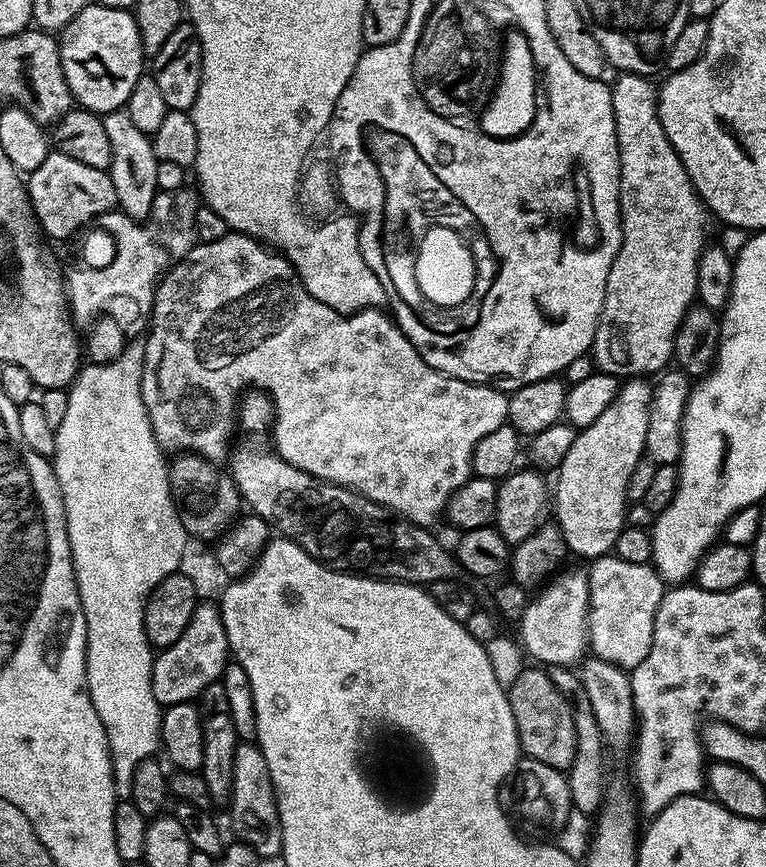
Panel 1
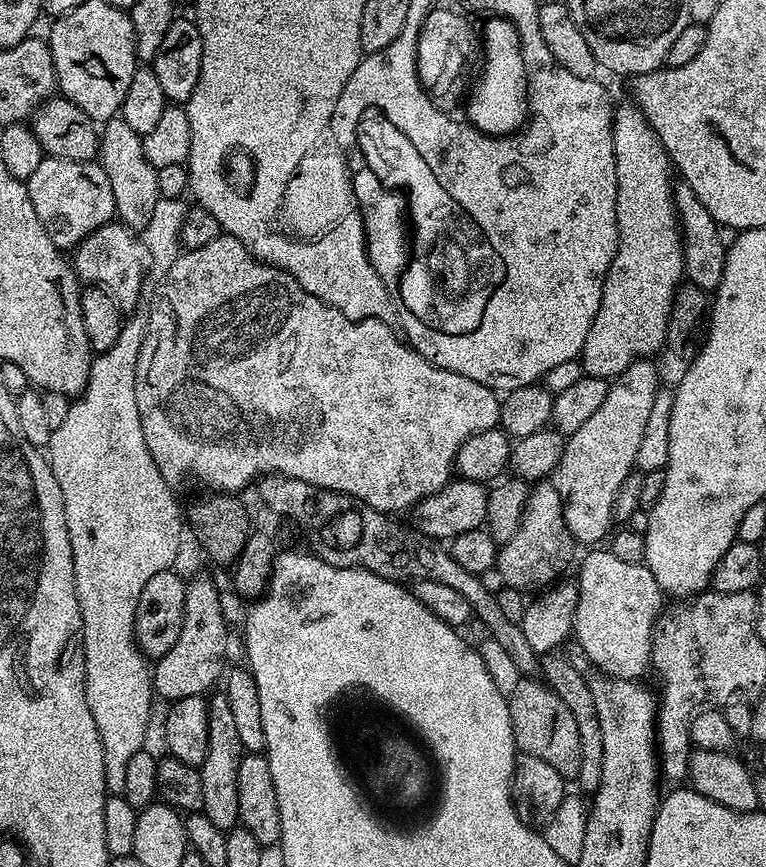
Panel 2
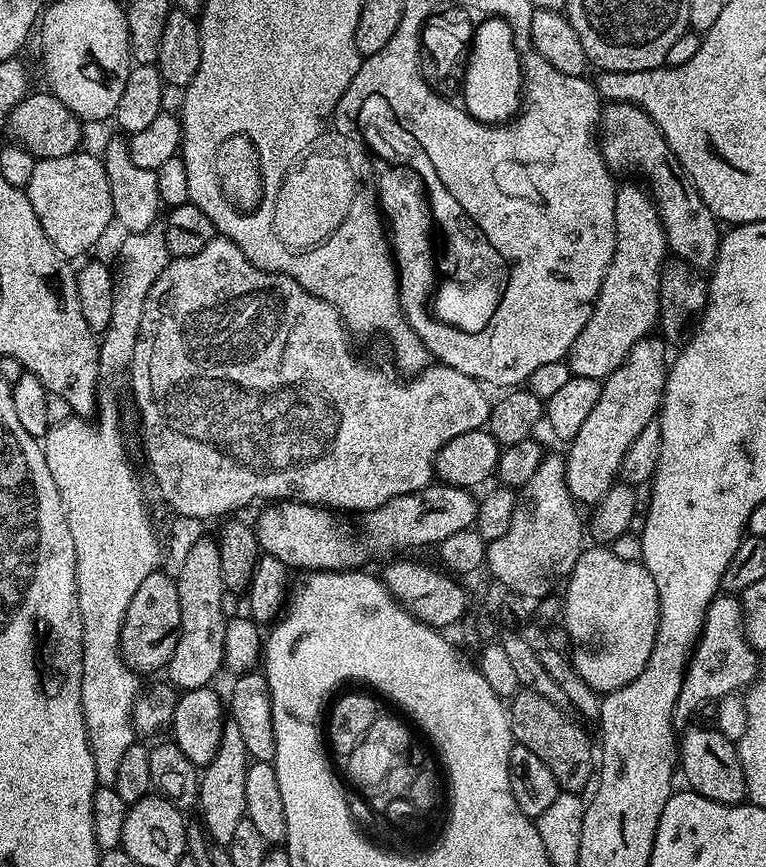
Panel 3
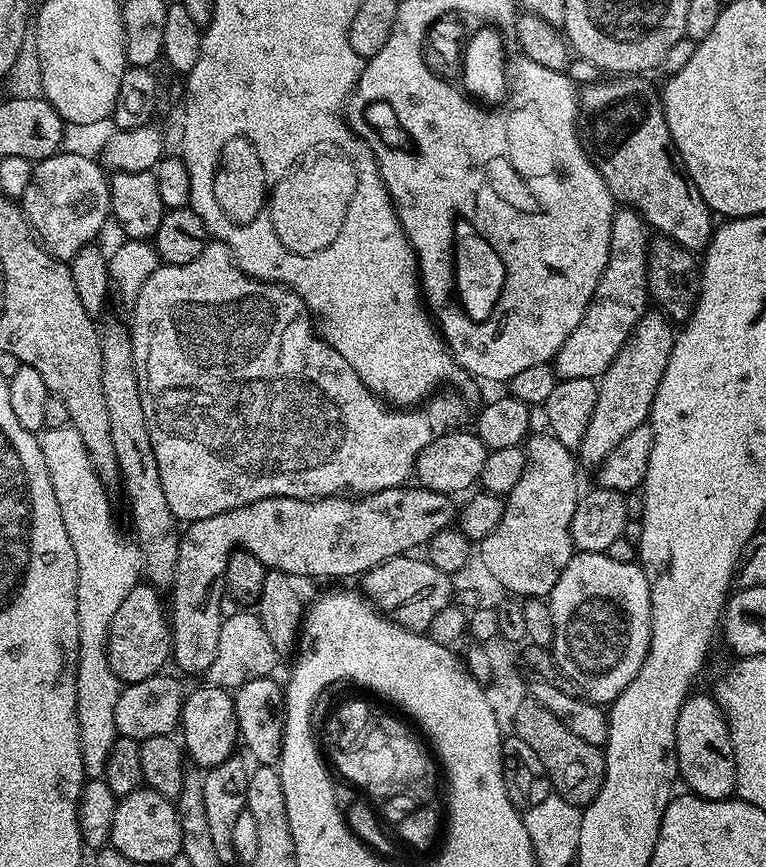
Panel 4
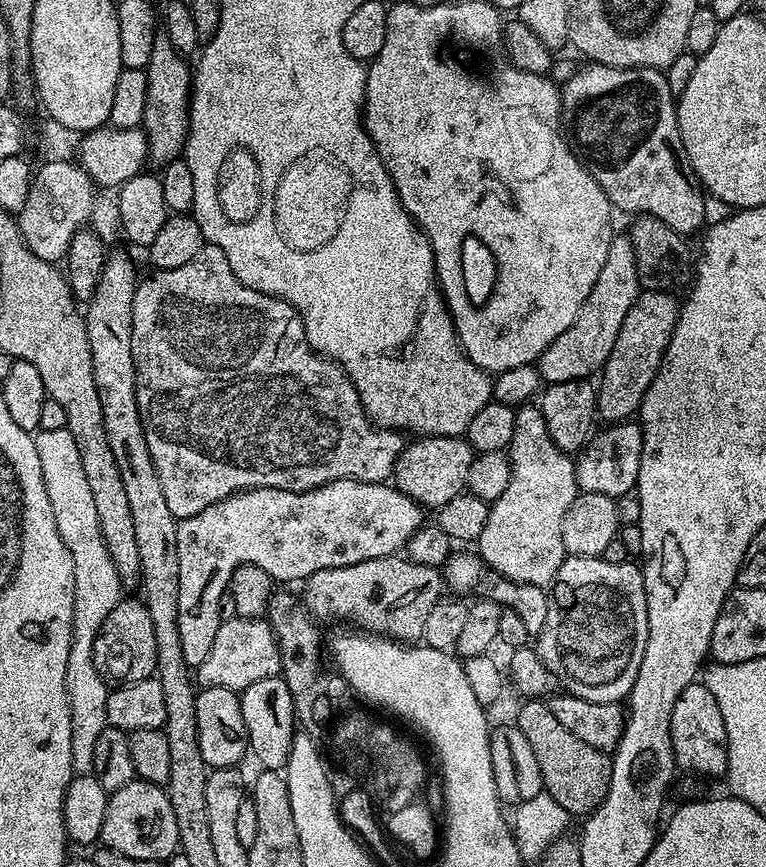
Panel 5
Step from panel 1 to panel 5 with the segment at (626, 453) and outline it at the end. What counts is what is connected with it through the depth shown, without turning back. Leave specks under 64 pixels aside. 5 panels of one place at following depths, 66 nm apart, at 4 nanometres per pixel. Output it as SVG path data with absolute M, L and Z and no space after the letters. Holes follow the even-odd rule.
M641 291L634 306L630 306L630 314L626 314L626 322L622 322L622 330L618 330L614 350L610 350L610 358L598 376L596 414L601 421L628 422L639 413L642 398L662 366L666 346L670 346L680 316L680 304L676 298L670 292Z

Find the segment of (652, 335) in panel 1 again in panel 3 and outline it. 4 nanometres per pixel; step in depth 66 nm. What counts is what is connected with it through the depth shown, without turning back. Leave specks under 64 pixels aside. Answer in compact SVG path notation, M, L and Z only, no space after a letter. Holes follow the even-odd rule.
M621 183L616 189L616 249L610 258L610 266L604 271L596 309L590 314L586 326L582 326L582 334L574 338L574 346L566 357L574 376L603 382L622 366L626 354L657 327L660 319L660 274L669 259L670 249L656 203L637 184Z

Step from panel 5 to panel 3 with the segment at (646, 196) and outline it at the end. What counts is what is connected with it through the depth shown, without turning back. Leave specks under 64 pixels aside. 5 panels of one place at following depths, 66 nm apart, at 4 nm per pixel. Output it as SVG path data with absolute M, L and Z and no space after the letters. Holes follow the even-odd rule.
M608 102L600 113L598 132L599 150L613 173L641 172L644 175L643 183L656 203L671 255L679 263L697 270L711 269L720 249L721 225L716 215L702 202L694 182L678 158L674 158L658 126L637 104Z

